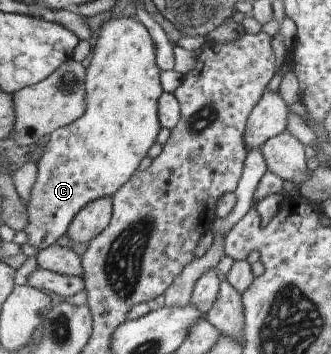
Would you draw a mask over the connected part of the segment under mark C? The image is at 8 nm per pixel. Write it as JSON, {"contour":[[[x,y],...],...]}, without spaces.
{"contour":[[[113,16],[104,21],[102,25],[100,24],[100,31],[98,31],[98,37],[96,37],[96,43],[94,43],[94,49],[92,49],[92,58],[88,67],[84,69],[84,113],[60,129],[55,129],[50,135],[43,140],[42,153],[36,161],[36,176],[34,183],[30,189],[29,201],[26,203],[26,223],[22,227],[22,231],[26,235],[27,242],[26,244],[34,249],[42,250],[44,247],[52,245],[58,237],[62,237],[68,229],[68,225],[72,221],[72,218],[78,213],[78,210],[84,205],[88,205],[90,201],[95,199],[102,199],[102,197],[110,197],[131,175],[136,171],[138,163],[142,161],[142,158],[147,155],[148,149],[152,143],[155,142],[156,136],[160,131],[160,123],[157,118],[157,101],[162,93],[162,87],[160,86],[160,81],[158,80],[158,75],[160,75],[160,70],[156,67],[156,47],[154,47],[154,41],[150,37],[150,33],[144,29],[144,25],[141,24],[140,18],[132,17],[118,17]]]}

